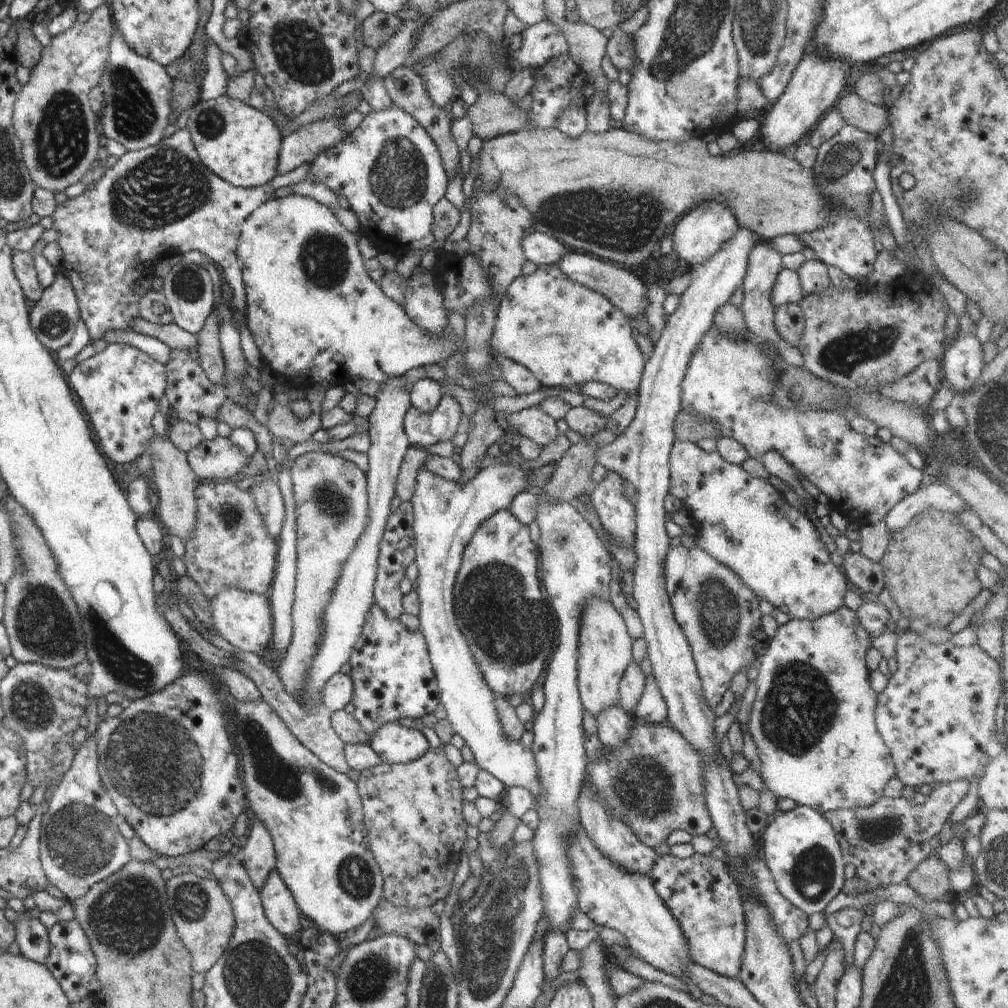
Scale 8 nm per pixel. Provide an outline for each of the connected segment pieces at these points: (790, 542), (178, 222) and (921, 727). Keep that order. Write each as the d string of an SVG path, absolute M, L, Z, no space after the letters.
M678 439L674 441L671 450L670 476L671 485L669 493L674 499L681 501L684 504L684 508L688 511L688 515L690 515L691 518L691 524L697 529L697 535L695 536L696 546L705 550L708 554L711 554L712 558L715 558L719 563L726 565L748 588L750 588L750 590L752 590L752 592L754 592L754 594L757 594L760 599L767 600L772 606L779 608L788 614L790 619L814 620L819 616L833 613L835 610L844 606L844 594L849 590L848 575L840 572L838 567L830 560L828 549L820 539L820 535L813 525L813 522L806 515L800 513L794 506L790 505L784 498L784 495L782 495L768 479L758 478L748 474L741 465L730 464L718 454L718 451L709 453L700 449L696 443Z
M184 127L153 147L126 151L83 194L69 198L63 204L57 204L51 217L52 228L59 232L56 242L62 250L61 272L74 289L81 318L92 340L103 340L108 330L132 331L131 325L135 319L141 318L141 296L134 292L134 284L142 277L149 278L149 275L153 275L157 262L163 256L183 255L184 252L196 250L196 254L202 252L210 261L216 263L220 276L231 288L232 306L240 312L240 347L248 363L261 369L264 364L260 350L247 325L247 298L237 248L241 224L253 210L274 198L274 190L270 184L250 188L235 187L214 174L201 162L189 130Z
M898 628L895 646L897 670L891 674L887 687L878 695L875 721L880 736L890 749L896 777L915 790L922 784L933 787L955 780L969 780L976 776L980 763L987 760L986 746L994 742L998 698L1005 690L1002 668L978 646L956 646L951 639L932 645L910 629Z

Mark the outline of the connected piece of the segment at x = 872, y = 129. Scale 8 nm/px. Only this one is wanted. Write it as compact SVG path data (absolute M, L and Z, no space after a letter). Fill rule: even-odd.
M855 92L843 96L836 106L846 125L852 125L878 137L885 128L886 110L884 106L862 100Z

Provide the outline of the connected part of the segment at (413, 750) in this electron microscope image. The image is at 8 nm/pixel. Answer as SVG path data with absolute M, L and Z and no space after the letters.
M398 723L383 724L372 736L369 745L382 763L407 763L422 758L431 747L417 729Z

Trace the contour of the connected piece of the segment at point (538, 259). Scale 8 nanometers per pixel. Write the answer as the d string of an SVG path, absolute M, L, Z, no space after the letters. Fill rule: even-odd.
M538 231L523 239L522 248L527 260L537 265L556 265L572 252L559 240Z

